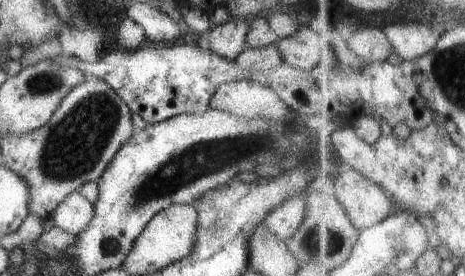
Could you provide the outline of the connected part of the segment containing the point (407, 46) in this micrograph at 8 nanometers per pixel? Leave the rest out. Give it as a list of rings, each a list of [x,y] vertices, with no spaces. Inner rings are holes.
[[[393,24],[383,28],[394,53],[403,61],[413,61],[426,56],[437,45],[437,36],[425,24]]]

